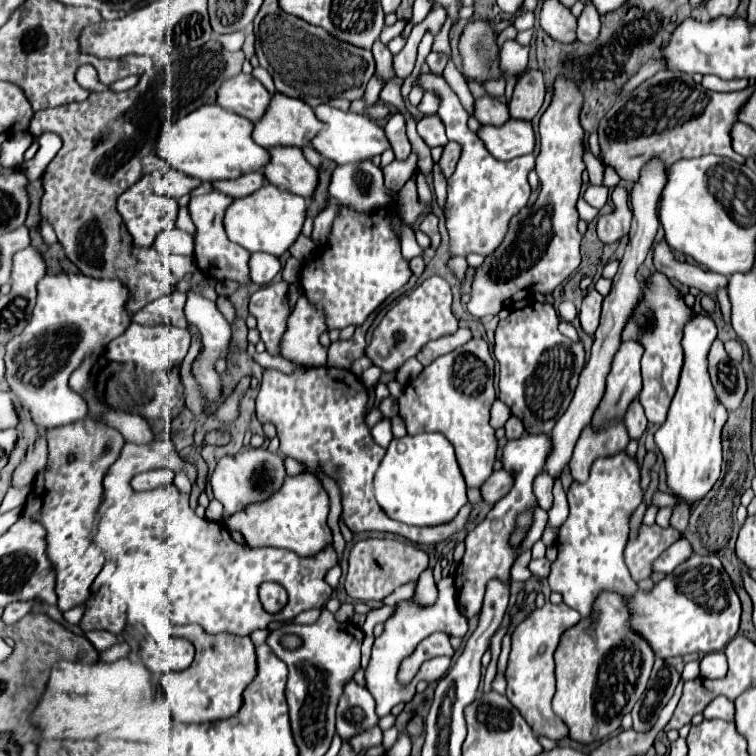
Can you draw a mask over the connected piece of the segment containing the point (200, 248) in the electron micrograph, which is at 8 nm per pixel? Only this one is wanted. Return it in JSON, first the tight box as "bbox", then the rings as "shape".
{"bbox":[188,192,248,284],"shape":[[[210,192],[210,194],[204,194],[204,196],[196,196],[196,198],[190,198],[188,202],[188,212],[190,212],[190,218],[196,226],[196,232],[194,232],[194,260],[196,260],[196,266],[204,272],[204,276],[210,276],[210,278],[216,278],[218,282],[222,280],[238,280],[240,284],[248,284],[248,252],[230,242],[226,232],[224,232],[224,212],[228,208],[228,204],[232,202],[230,196],[224,196],[220,192]]]}

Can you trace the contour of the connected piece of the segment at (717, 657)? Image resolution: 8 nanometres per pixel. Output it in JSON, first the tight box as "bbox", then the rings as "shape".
{"bbox":[700,650,728,678],"shape":[[[722,650],[720,652],[710,652],[710,654],[706,654],[700,660],[700,674],[702,674],[702,678],[724,678],[726,670],[728,670],[728,666],[726,666],[726,656],[724,656]]]}

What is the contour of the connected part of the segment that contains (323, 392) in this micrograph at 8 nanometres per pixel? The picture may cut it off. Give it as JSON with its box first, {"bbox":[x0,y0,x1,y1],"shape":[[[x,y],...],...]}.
{"bbox":[256,368,470,544],"shape":[[[300,368],[290,376],[278,370],[266,370],[256,398],[256,414],[262,424],[266,420],[276,424],[282,456],[292,456],[304,462],[308,472],[314,474],[320,466],[328,476],[334,476],[338,480],[344,506],[342,518],[352,532],[390,532],[404,536],[414,544],[436,544],[462,530],[470,514],[468,504],[460,508],[454,520],[428,528],[396,522],[388,518],[388,514],[376,504],[372,478],[386,450],[372,440],[370,430],[364,424],[366,400],[368,394],[364,384],[348,370]]]}

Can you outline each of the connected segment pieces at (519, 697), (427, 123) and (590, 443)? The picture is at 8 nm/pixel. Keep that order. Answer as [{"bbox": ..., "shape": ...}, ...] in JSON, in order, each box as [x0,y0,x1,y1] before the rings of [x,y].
[{"bbox":[506,602,580,740],"shape":[[[546,602],[542,608],[536,608],[522,624],[512,632],[512,652],[506,668],[508,690],[506,698],[520,710],[522,718],[534,728],[536,734],[550,740],[560,740],[568,736],[566,726],[560,718],[554,716],[552,696],[554,696],[554,650],[560,642],[560,634],[580,622],[580,614],[566,604]]]},{"bbox":[418,114,448,148],"shape":[[[432,114],[432,116],[424,116],[420,122],[418,122],[418,134],[422,136],[422,140],[434,148],[434,146],[446,146],[448,144],[448,138],[446,138],[446,132],[444,132],[444,124],[442,120]]]},{"bbox":[570,424,628,482],"shape":[[[614,424],[612,428],[606,428],[604,432],[592,432],[592,428],[586,428],[576,442],[574,456],[570,460],[570,472],[576,482],[586,482],[590,474],[590,466],[598,458],[614,456],[616,452],[624,452],[628,446],[628,434],[624,424]]]}]

